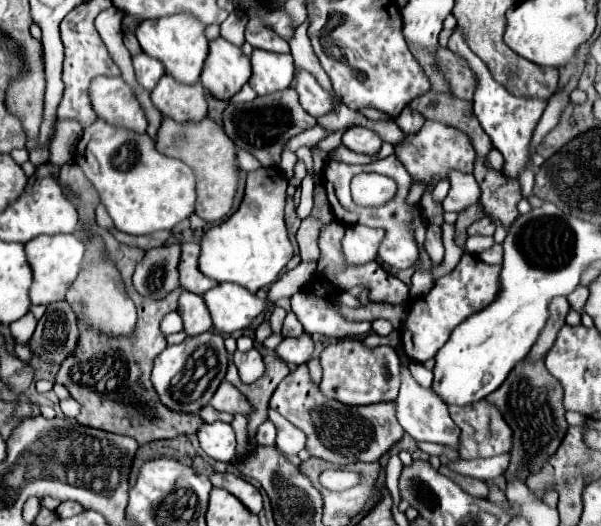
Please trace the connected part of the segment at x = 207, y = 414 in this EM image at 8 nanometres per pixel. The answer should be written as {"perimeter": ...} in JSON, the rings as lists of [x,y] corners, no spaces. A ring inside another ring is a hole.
{"perimeter":[[[203,407],[201,409],[201,419],[205,421],[205,423],[213,423],[213,421],[225,421],[225,423],[231,423],[233,421],[233,415],[231,413],[219,413],[219,411],[215,411],[213,407]]]}

